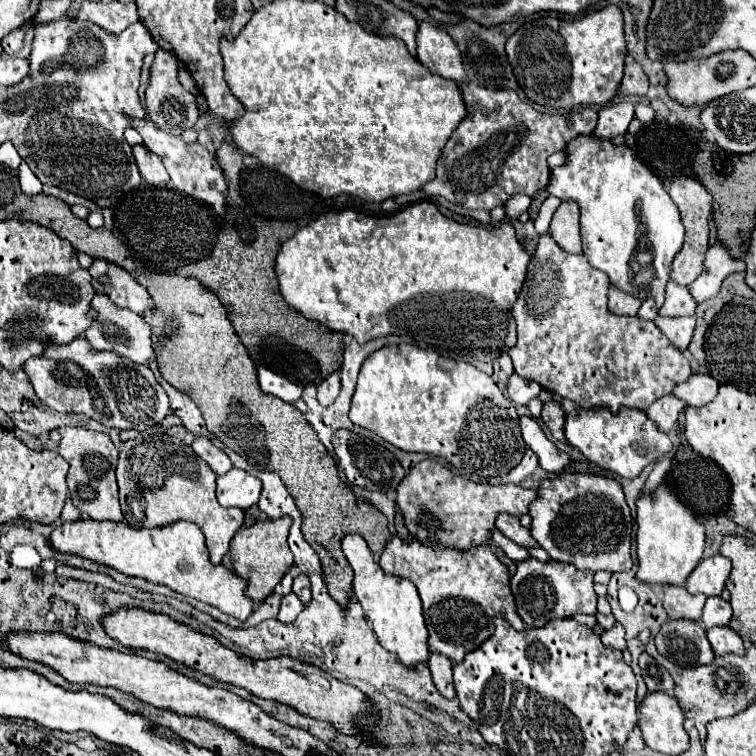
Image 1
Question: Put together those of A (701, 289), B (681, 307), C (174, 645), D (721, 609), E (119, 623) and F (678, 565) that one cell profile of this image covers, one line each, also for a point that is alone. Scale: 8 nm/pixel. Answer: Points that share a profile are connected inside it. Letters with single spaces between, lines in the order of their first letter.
A
B
C E
D
F

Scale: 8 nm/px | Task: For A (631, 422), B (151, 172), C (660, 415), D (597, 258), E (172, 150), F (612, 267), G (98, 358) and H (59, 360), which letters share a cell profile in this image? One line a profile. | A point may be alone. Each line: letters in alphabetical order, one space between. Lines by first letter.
A
B
C
D F
E
G H

